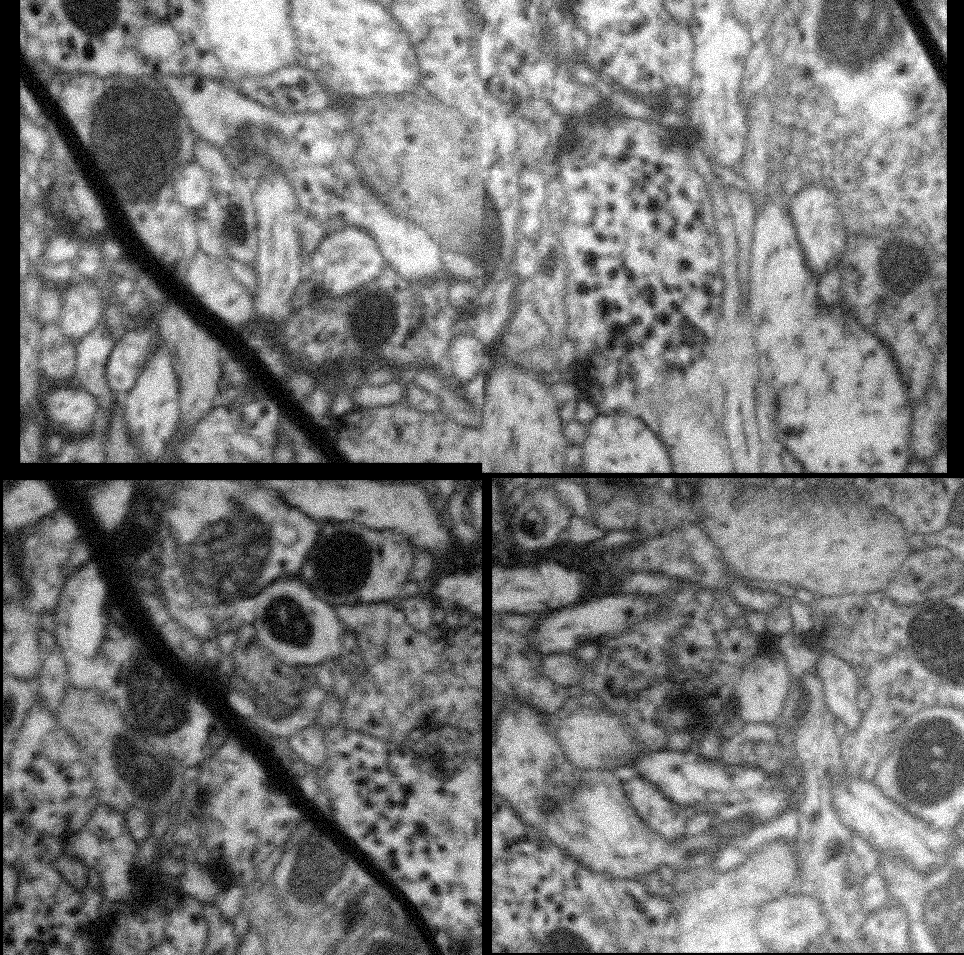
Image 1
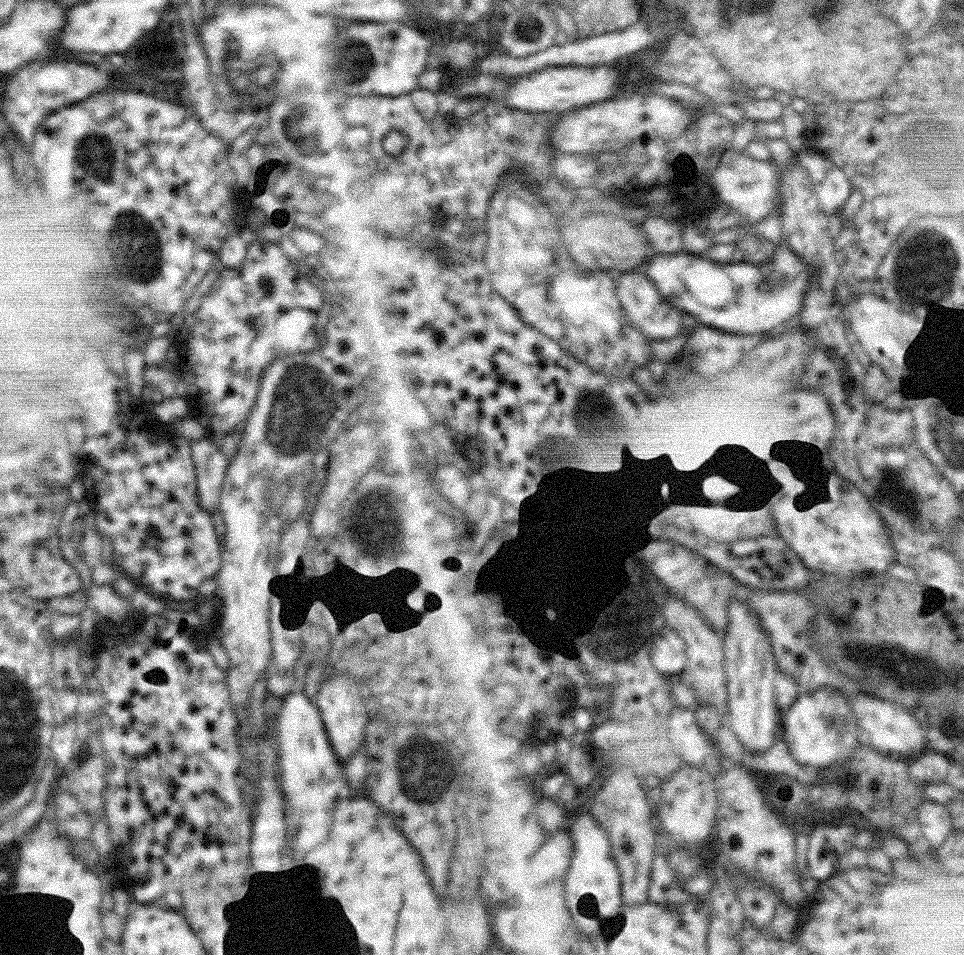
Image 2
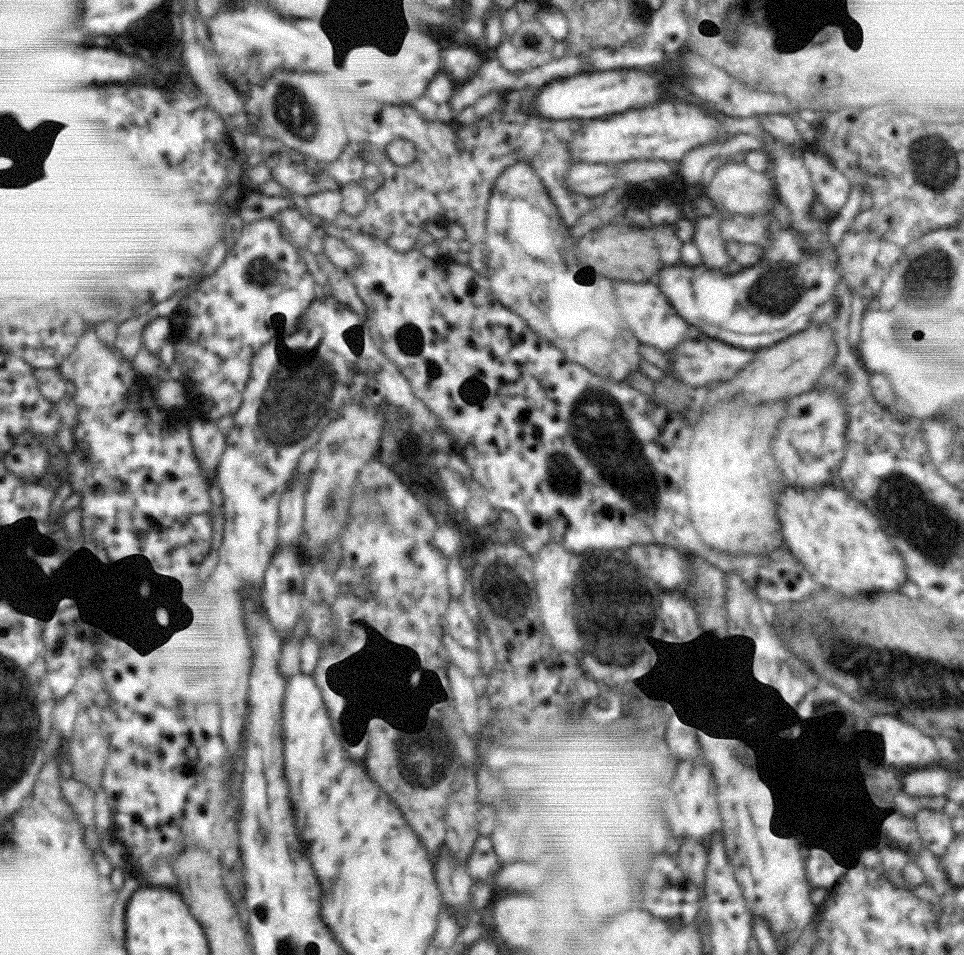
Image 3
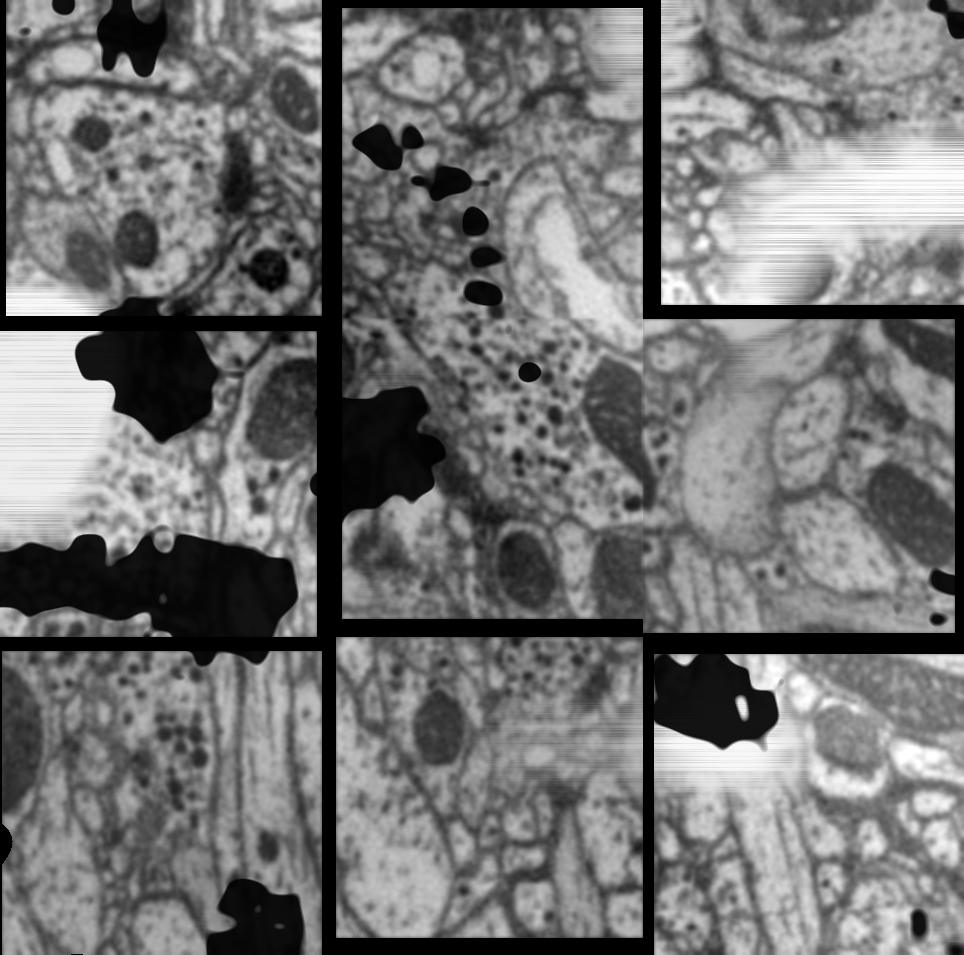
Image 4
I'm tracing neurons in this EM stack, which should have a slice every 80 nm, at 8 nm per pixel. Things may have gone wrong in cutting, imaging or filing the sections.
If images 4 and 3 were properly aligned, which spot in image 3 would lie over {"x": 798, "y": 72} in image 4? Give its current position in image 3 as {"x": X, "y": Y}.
{"x": 780, "y": 86}

